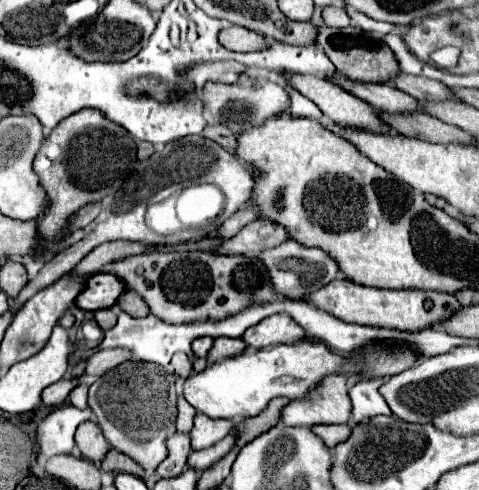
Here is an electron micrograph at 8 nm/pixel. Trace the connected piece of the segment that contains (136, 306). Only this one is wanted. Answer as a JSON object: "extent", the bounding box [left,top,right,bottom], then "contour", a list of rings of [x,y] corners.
{"extent":[115,290,149,318],"contour":[[[129,290],[123,292],[123,296],[119,298],[119,302],[115,302],[115,308],[117,308],[117,310],[123,310],[123,312],[127,312],[129,316],[135,316],[135,318],[149,314],[147,304],[145,304],[135,292],[129,292]]]}

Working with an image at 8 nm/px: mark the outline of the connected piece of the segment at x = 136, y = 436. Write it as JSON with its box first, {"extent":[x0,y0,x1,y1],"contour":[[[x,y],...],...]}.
{"extent":[89,360,177,470],"contour":[[[127,360],[109,372],[105,372],[89,388],[89,408],[97,416],[107,442],[131,456],[145,470],[155,470],[157,464],[167,456],[165,438],[167,428],[173,426],[177,414],[177,392],[175,378],[163,366],[141,360]]]}

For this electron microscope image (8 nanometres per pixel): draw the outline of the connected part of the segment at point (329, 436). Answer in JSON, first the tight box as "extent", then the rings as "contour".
{"extent":[311,424,351,448],"contour":[[[345,424],[345,426],[313,426],[311,428],[321,440],[323,444],[327,444],[329,448],[337,446],[339,442],[347,440],[347,436],[351,434],[351,428]]]}

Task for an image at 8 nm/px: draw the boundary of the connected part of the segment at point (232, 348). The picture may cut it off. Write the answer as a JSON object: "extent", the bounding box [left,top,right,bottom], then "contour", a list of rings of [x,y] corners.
{"extent":[207,338,245,364],"contour":[[[217,338],[209,356],[207,356],[207,362],[213,364],[213,362],[219,362],[223,358],[229,358],[229,356],[237,356],[245,350],[245,342],[241,338],[237,340],[231,340],[231,338]]]}

